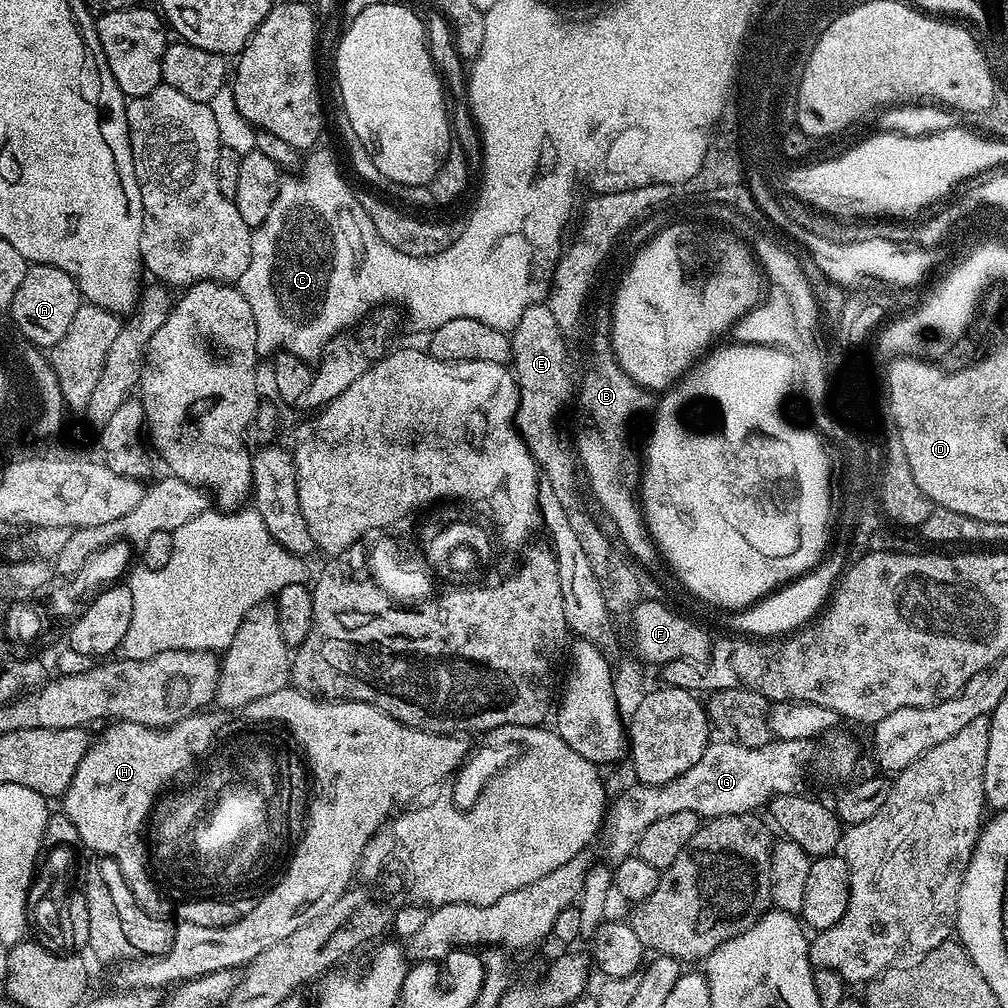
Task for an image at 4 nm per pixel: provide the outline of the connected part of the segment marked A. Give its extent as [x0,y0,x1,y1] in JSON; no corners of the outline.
[12,264,81,350]

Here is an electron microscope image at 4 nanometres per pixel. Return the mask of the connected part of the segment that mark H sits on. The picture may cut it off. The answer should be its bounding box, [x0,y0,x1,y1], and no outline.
[62,720,156,890]

